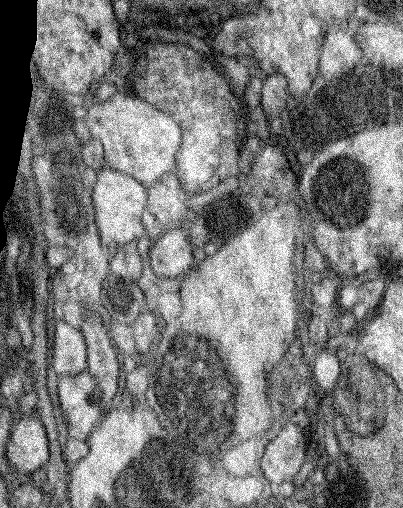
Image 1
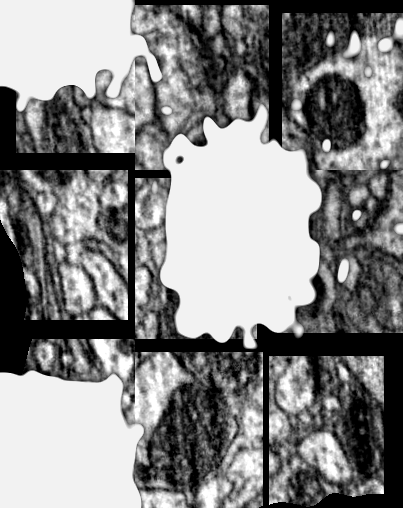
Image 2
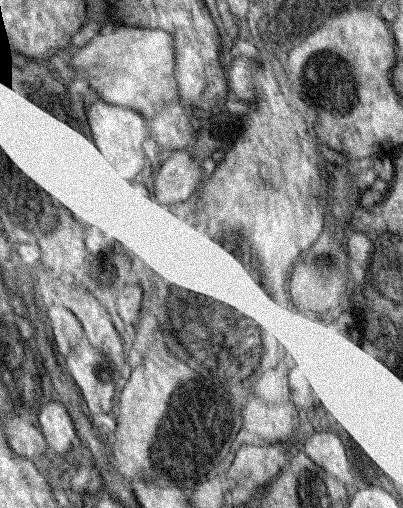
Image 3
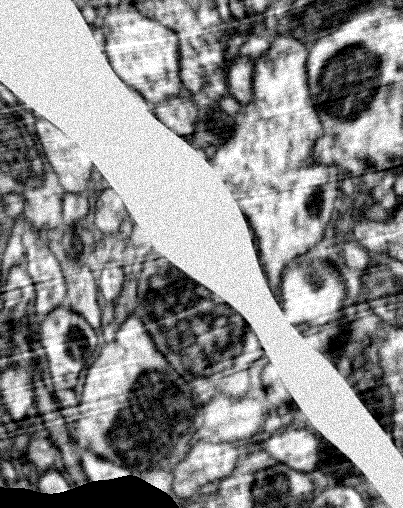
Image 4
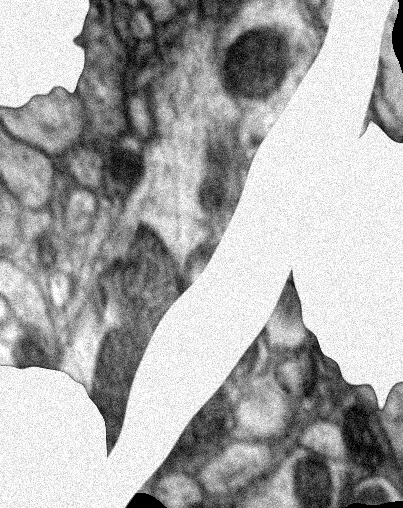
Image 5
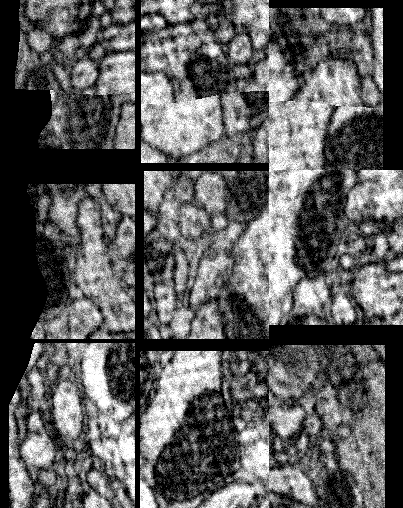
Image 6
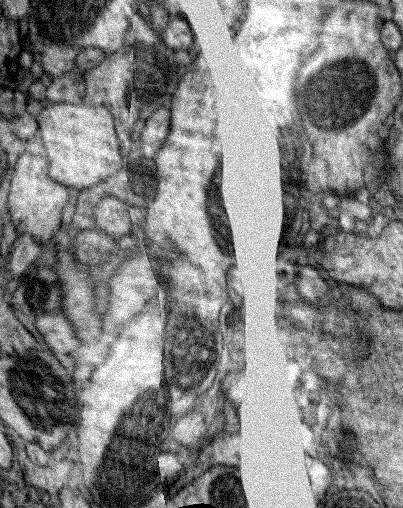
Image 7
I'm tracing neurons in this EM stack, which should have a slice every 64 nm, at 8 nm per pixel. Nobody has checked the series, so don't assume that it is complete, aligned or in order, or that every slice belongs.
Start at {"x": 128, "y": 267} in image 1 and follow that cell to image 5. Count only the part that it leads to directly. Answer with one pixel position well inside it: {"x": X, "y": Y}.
{"x": 34, "y": 224}

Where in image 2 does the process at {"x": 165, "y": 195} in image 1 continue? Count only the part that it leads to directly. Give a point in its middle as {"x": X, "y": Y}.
{"x": 150, "y": 148}

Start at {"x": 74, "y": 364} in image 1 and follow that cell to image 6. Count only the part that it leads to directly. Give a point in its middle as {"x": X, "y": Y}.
{"x": 85, "y": 318}

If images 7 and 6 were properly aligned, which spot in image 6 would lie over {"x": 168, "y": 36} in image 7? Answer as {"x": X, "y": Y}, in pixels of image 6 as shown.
{"x": 231, "y": 48}

